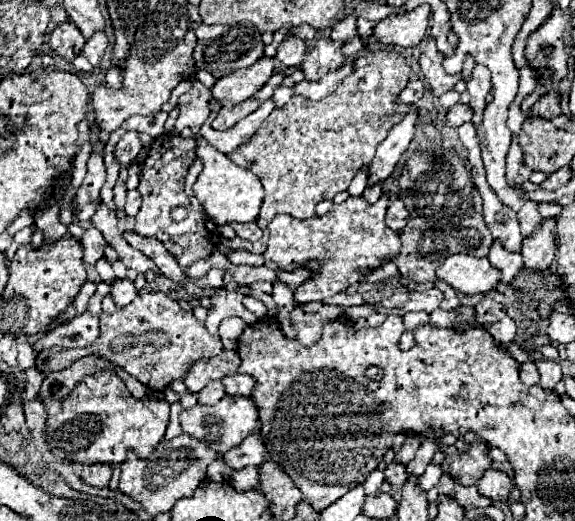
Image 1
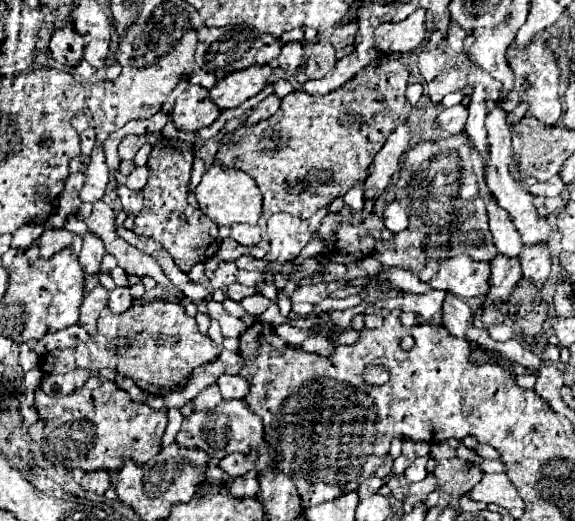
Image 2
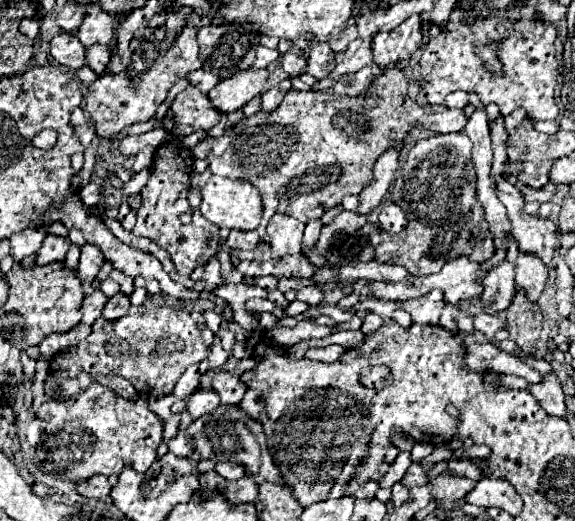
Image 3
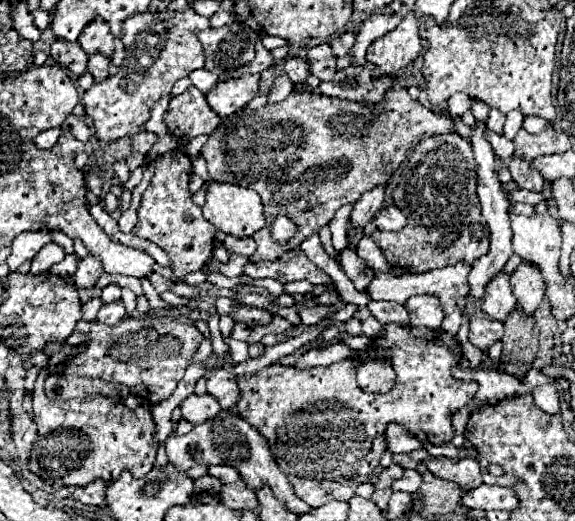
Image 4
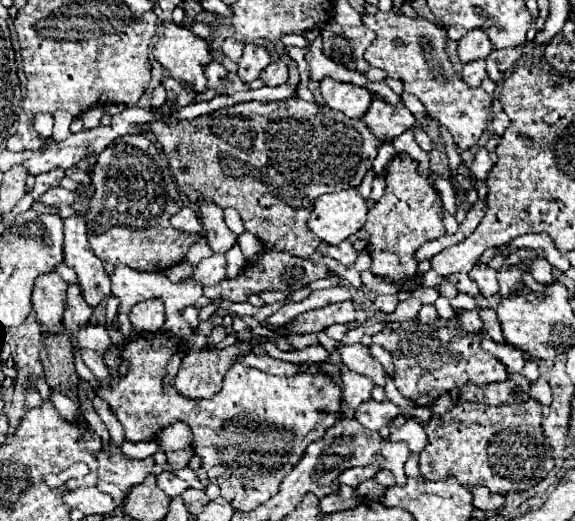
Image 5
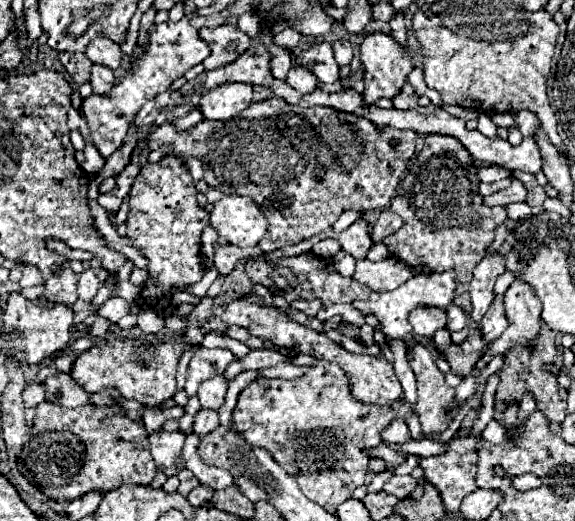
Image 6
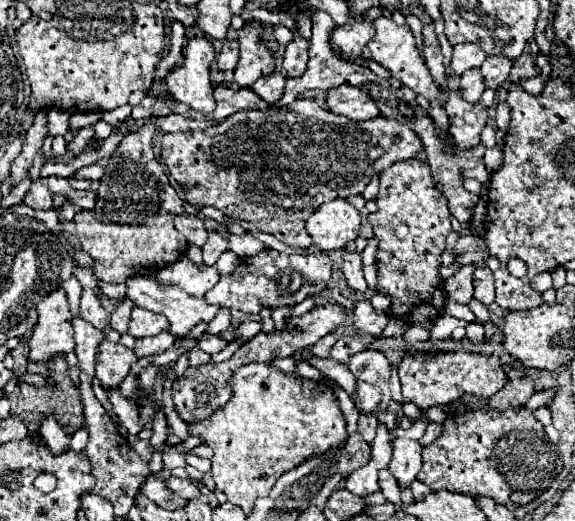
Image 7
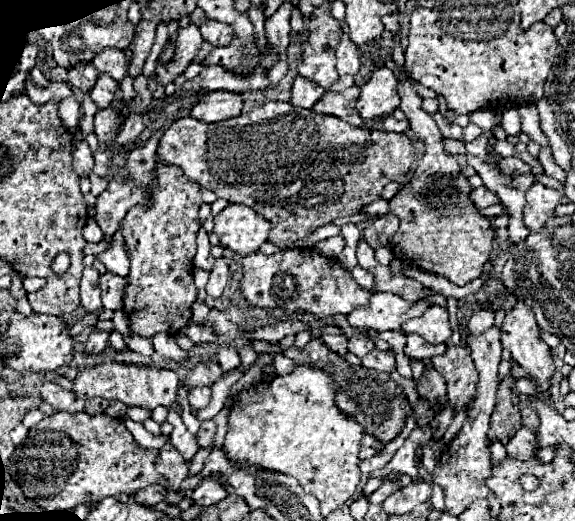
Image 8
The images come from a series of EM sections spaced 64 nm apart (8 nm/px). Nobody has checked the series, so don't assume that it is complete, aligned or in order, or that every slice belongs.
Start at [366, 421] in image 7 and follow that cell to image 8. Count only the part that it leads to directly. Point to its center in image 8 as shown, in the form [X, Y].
[208, 429]

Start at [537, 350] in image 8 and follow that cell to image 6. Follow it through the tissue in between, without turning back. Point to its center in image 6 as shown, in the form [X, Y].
[523, 304]

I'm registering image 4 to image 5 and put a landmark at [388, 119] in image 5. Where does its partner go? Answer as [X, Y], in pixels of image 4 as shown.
[186, 119]

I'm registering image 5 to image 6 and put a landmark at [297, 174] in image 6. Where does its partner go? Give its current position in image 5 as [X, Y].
[277, 174]

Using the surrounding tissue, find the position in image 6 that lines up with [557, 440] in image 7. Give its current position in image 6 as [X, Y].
[17, 440]

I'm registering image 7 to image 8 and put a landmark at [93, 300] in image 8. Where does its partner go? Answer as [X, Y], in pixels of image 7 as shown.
[481, 300]

